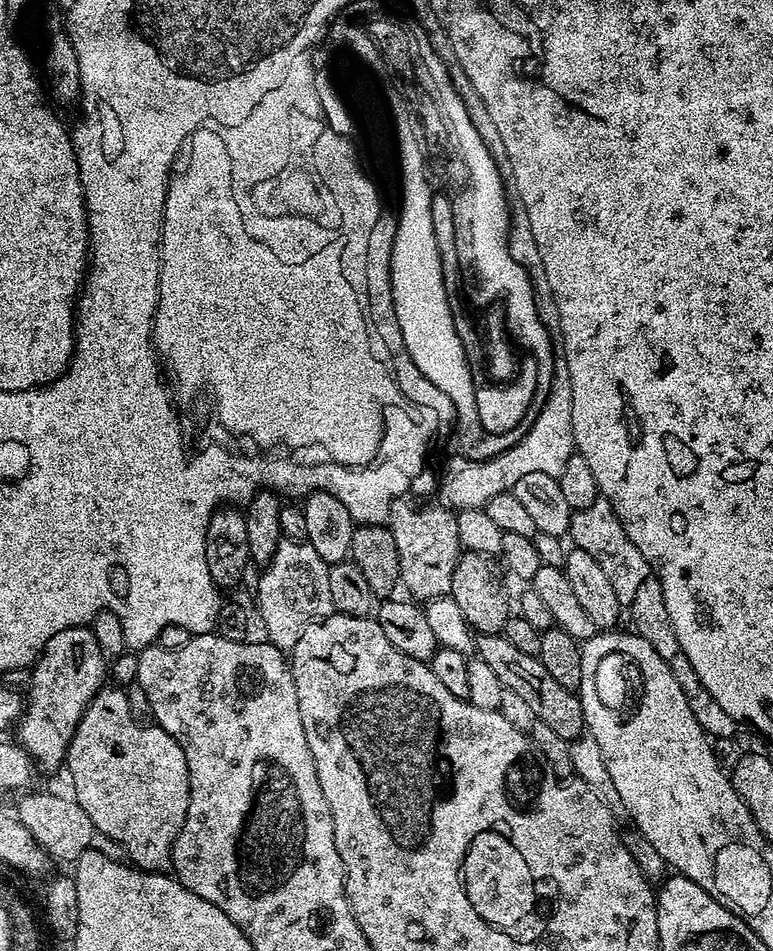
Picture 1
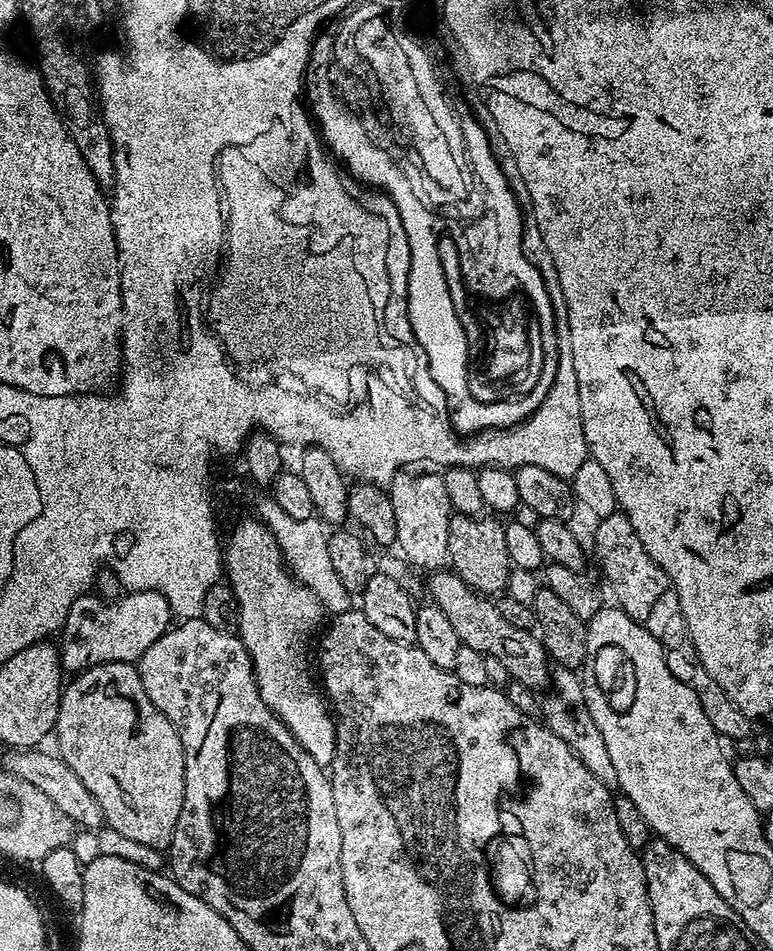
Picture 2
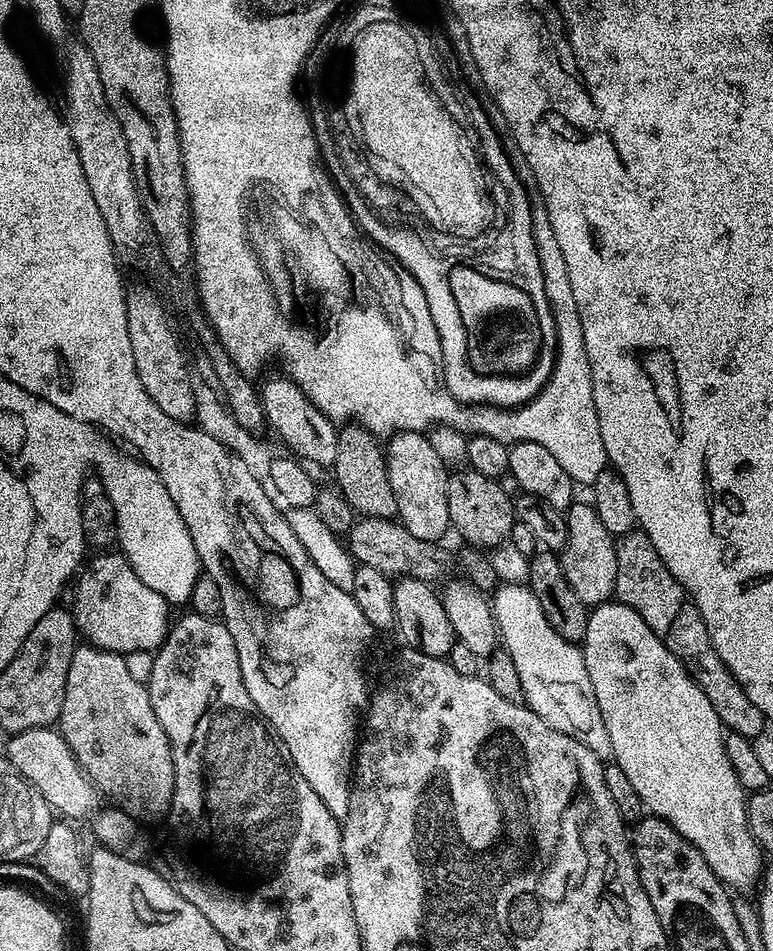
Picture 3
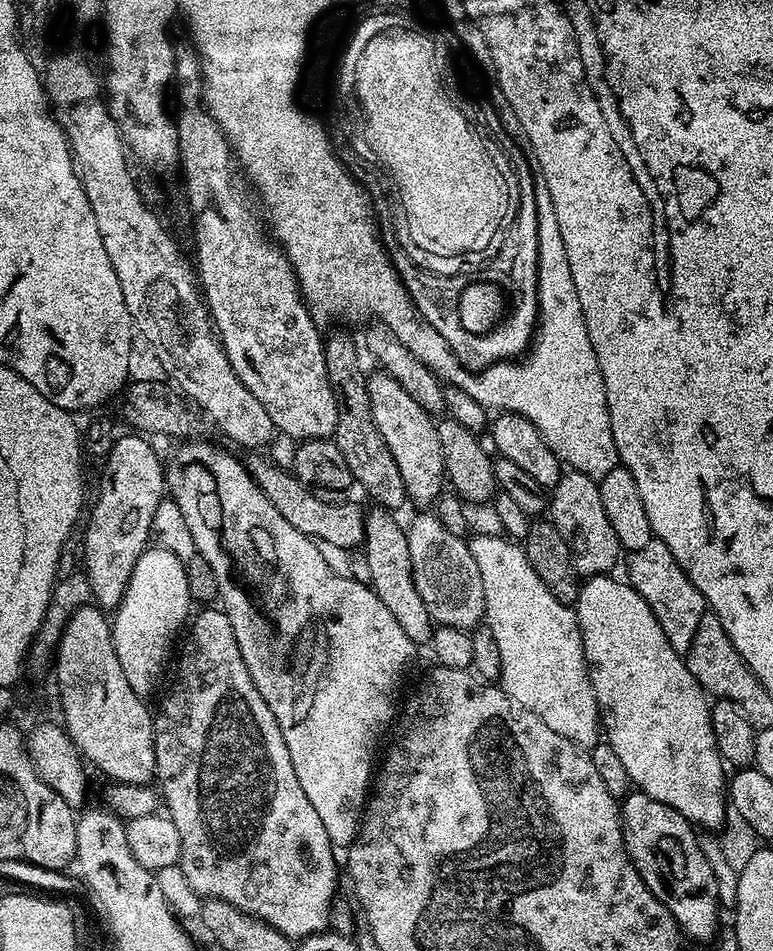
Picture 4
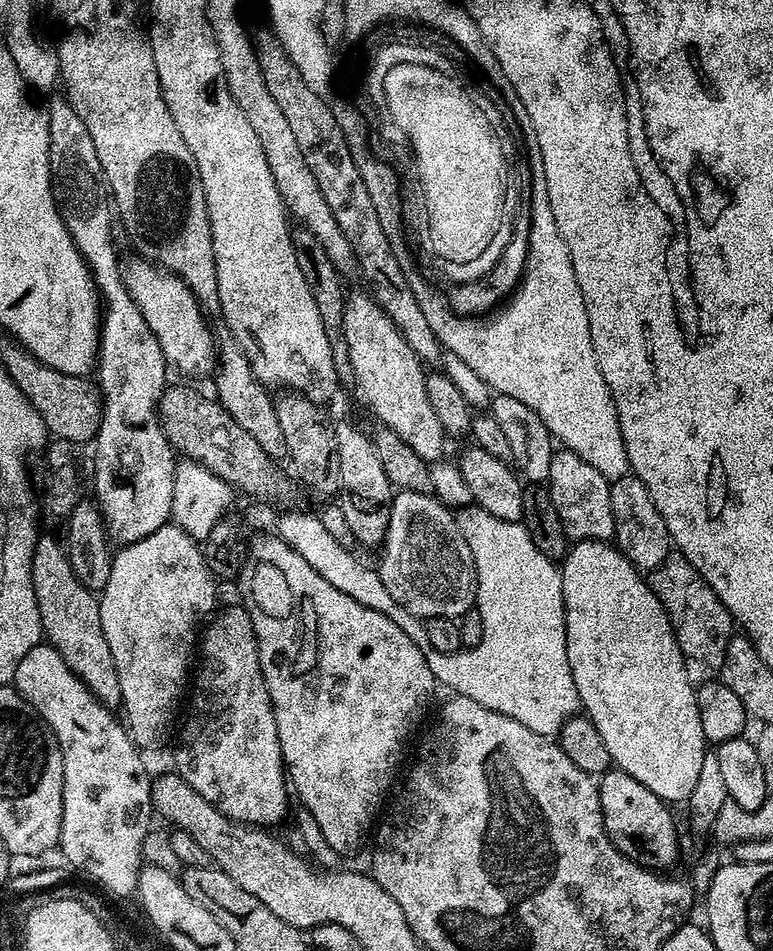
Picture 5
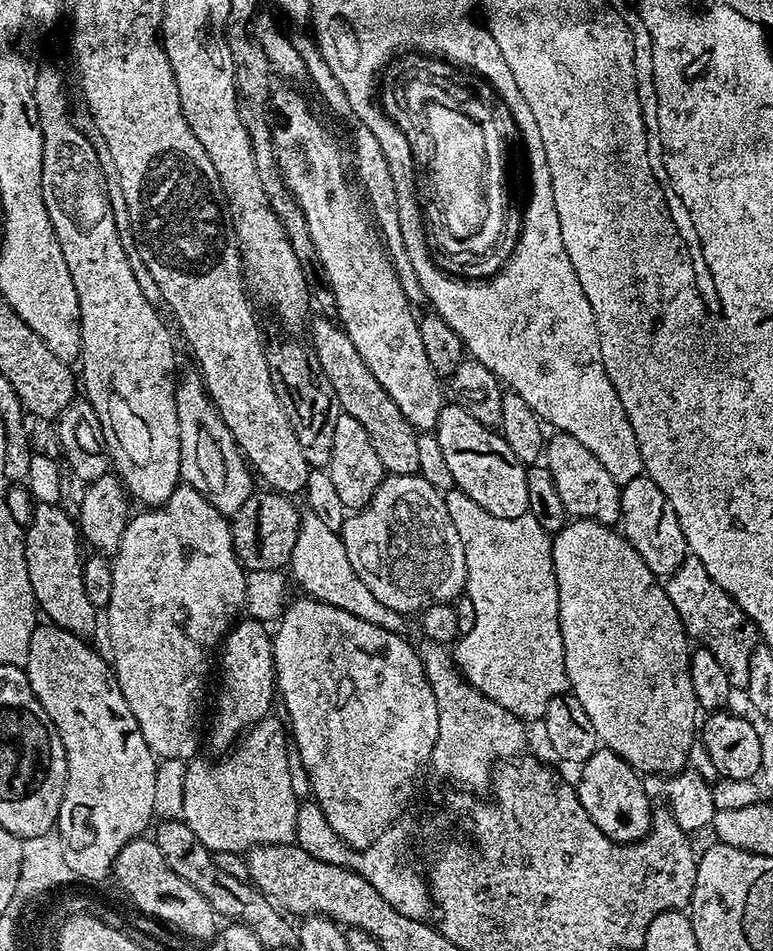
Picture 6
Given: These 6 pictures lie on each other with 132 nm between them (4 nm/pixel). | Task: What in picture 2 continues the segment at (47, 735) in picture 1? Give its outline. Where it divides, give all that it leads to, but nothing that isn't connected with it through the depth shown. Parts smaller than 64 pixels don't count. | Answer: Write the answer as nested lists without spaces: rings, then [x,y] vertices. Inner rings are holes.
[[[128,592],[116,601],[104,601],[95,594],[79,596],[70,606],[64,619],[64,627],[58,633],[60,667],[65,673],[79,674],[85,668],[94,667],[95,664],[109,664],[115,660],[139,661],[140,656],[146,654],[146,650],[150,650],[152,643],[162,638],[162,634],[168,631],[173,620],[172,607],[166,602],[166,598],[157,592]]]

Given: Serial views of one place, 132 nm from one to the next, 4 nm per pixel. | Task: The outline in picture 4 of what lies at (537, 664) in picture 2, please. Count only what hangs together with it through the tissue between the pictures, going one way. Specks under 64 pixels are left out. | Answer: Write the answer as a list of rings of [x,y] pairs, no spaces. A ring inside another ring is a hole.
[[[260,454],[253,456],[256,457],[252,461],[250,459],[247,461],[248,471],[256,479],[256,485],[262,490],[262,494],[266,494],[266,498],[270,498],[274,510],[278,510],[278,514],[282,514],[282,518],[286,518],[286,522],[290,522],[290,526],[294,526],[294,530],[302,530],[302,534],[311,536],[317,542],[325,540],[331,545],[347,550],[363,545],[364,517],[366,515],[363,507],[360,509],[358,505],[352,504],[353,502],[343,504],[322,502],[322,498],[315,496],[312,489],[303,484],[289,469],[277,468],[275,463],[269,462],[267,459],[264,461]]]

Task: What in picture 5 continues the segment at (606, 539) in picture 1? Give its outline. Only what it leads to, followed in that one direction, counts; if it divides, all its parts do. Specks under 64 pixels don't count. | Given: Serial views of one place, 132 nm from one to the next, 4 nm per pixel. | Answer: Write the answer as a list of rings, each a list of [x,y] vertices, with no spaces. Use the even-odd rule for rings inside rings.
[[[669,554],[659,566],[651,569],[647,581],[658,602],[662,602],[662,606],[668,611],[668,621],[672,623],[672,633],[678,642],[680,653],[689,661],[697,660],[712,670],[718,670],[724,665],[726,646],[734,635],[734,621],[730,610],[726,610],[706,578],[698,574],[698,570],[685,556]]]

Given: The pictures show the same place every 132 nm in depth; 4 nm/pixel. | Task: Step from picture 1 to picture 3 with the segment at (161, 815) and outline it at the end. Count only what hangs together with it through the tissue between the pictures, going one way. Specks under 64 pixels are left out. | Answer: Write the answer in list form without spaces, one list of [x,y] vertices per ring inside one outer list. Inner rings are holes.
[[[87,642],[77,647],[70,662],[70,674],[66,674],[66,698],[62,702],[58,731],[101,793],[105,797],[113,796],[115,807],[148,822],[151,816],[160,816],[163,812],[165,815],[169,811],[174,790],[174,762],[166,730],[162,730],[154,706],[150,706],[145,681],[141,677],[139,680],[124,660],[127,659],[119,652],[93,648]]]

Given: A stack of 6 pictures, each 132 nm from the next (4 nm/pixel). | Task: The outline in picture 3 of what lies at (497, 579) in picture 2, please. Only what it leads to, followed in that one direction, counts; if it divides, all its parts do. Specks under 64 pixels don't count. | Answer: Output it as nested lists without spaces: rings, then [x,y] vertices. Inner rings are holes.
[[[467,466],[453,471],[448,478],[448,505],[450,525],[461,536],[465,545],[491,550],[507,541],[512,527],[517,524],[513,497],[503,488],[500,480],[486,478]],[[461,471],[461,472],[460,472]]]

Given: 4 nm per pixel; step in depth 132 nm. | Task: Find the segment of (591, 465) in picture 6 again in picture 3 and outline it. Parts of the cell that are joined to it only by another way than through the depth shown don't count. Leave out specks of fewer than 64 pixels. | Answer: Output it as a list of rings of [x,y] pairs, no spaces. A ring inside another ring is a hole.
[[[573,503],[566,513],[568,537],[563,552],[559,553],[562,574],[566,582],[570,582],[570,590],[582,598],[589,606],[607,604],[615,597],[618,582],[618,554],[616,540],[602,526],[602,518],[598,518],[591,503]]]

